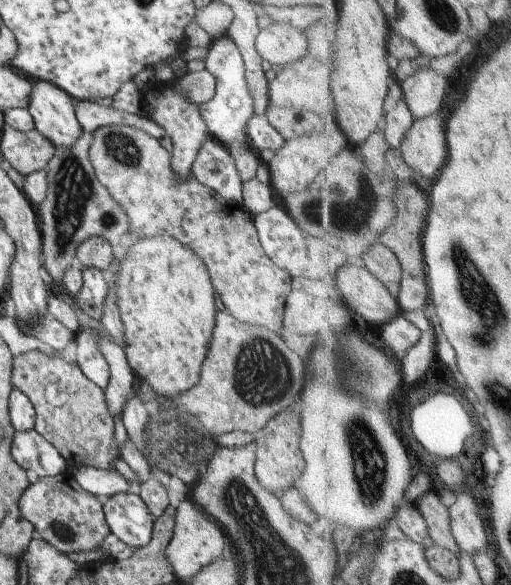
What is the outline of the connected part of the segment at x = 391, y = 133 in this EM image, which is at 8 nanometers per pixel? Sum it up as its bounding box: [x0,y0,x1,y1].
[382,97,415,150]

